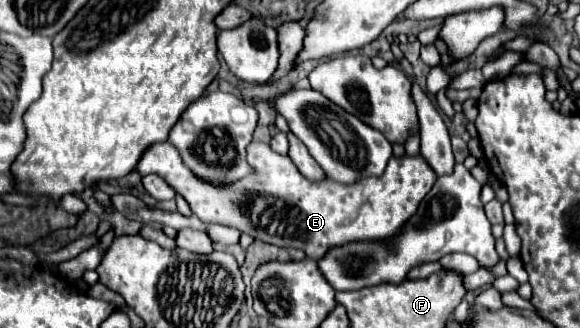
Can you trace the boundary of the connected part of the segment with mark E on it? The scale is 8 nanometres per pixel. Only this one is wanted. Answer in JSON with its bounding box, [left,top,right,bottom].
[136,142,436,262]

